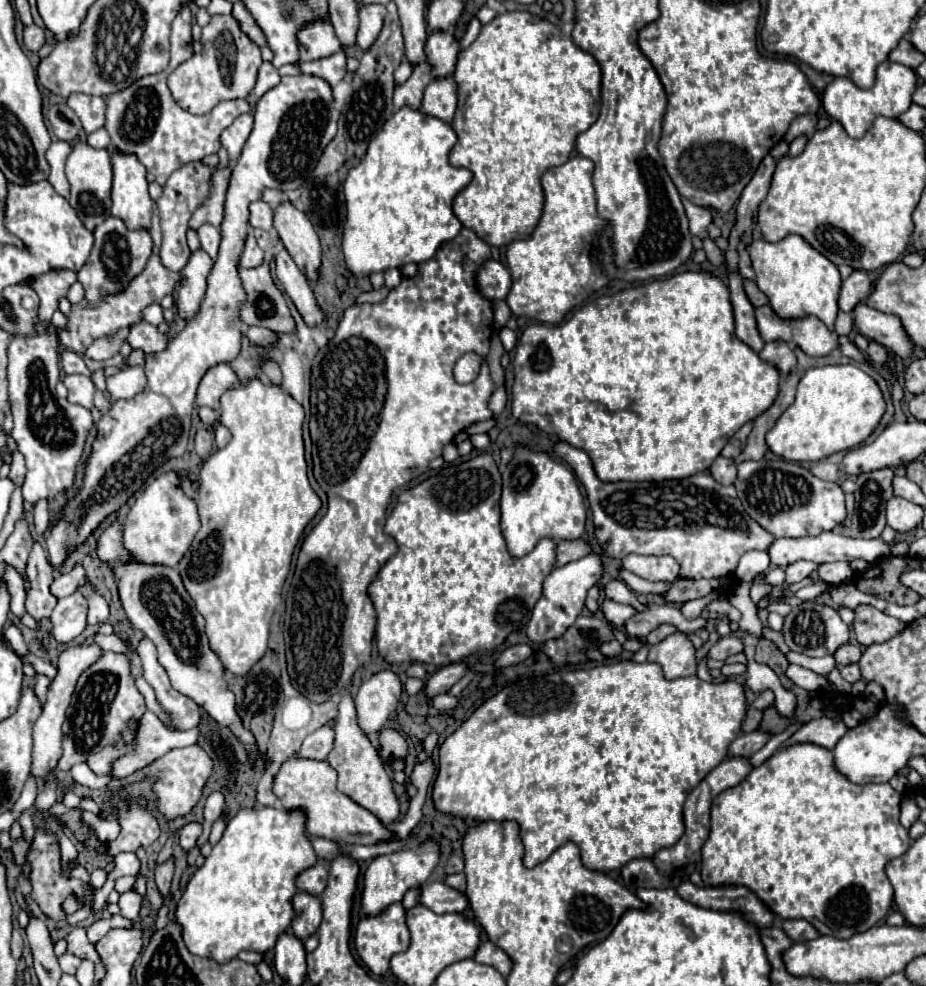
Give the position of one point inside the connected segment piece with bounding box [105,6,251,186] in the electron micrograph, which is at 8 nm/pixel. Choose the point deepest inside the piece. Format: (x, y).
(144, 120)

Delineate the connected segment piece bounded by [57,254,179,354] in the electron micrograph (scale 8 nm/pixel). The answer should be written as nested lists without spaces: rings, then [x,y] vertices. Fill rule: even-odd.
[[[151,254],[151,258],[147,260],[145,270],[135,276],[127,288],[107,294],[103,296],[103,300],[97,304],[97,308],[89,308],[87,298],[83,298],[79,304],[71,304],[69,316],[67,316],[67,326],[65,328],[57,328],[59,332],[59,342],[63,348],[73,350],[75,354],[85,354],[85,350],[97,340],[97,338],[105,338],[115,334],[119,328],[125,326],[135,326],[141,322],[141,310],[153,302],[161,302],[161,298],[165,294],[171,294],[175,290],[175,276],[179,282],[179,274],[163,268],[161,260],[157,254]]]

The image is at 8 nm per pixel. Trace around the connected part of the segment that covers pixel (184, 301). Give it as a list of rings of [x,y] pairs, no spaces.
[[[197,248],[187,266],[181,270],[181,284],[177,290],[177,310],[179,318],[189,320],[197,314],[201,300],[205,298],[207,292],[207,276],[213,268],[213,260],[203,252],[203,248]]]

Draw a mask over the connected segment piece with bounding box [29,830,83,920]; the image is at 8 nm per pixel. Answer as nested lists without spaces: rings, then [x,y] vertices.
[[[39,830],[29,852],[31,862],[31,896],[51,920],[61,920],[61,902],[67,894],[83,898],[81,880],[63,880],[59,870],[59,844],[53,836]]]

